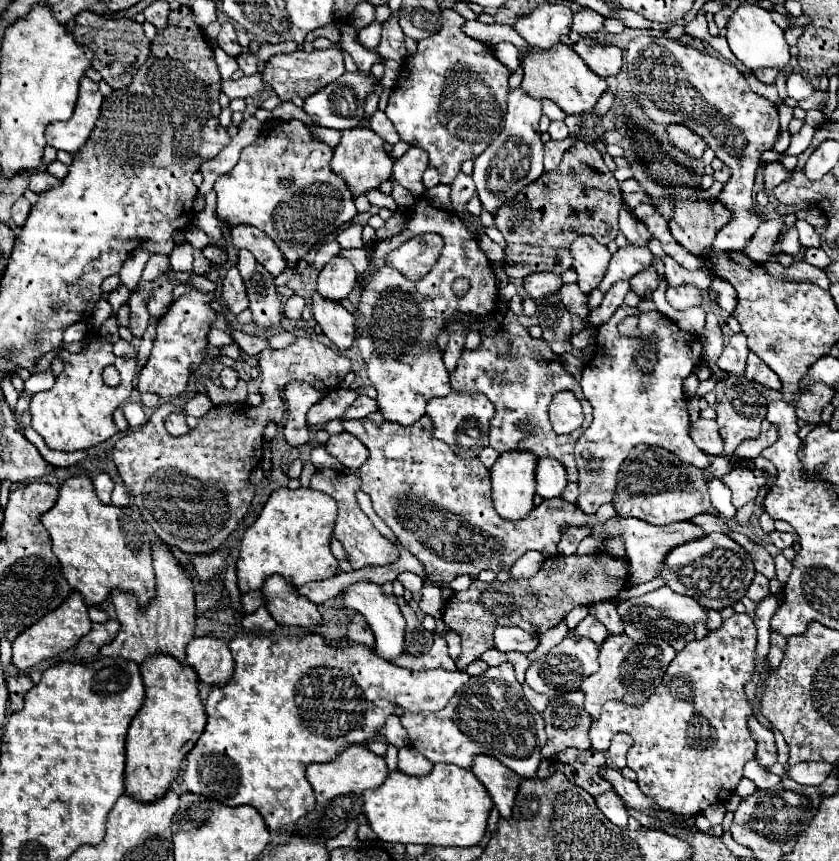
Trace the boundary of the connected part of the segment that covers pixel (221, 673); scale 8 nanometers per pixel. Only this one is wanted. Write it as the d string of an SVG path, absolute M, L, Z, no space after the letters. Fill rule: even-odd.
M213 636L193 638L185 650L187 664L195 670L199 682L207 686L225 686L233 674L233 658L227 642Z

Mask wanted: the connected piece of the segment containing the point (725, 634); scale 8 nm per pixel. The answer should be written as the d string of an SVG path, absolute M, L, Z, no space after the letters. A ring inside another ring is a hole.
M733 614L719 630L711 630L701 642L689 642L673 658L665 680L645 704L629 706L621 700L607 702L601 718L591 724L591 748L603 750L603 746L609 746L611 734L627 732L635 740L631 752L627 752L627 766L637 774L637 784L645 796L677 816L697 816L707 807L719 804L735 792L743 776L743 766L755 756L755 742L745 726L751 716L745 684L755 672L755 646L757 630L753 620L747 614Z

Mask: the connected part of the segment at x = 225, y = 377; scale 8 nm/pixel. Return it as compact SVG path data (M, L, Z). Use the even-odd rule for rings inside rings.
M223 368L223 370L221 370L219 380L221 380L223 388L229 388L229 390L231 390L231 388L235 388L235 386L237 386L239 376L237 376L237 372L235 372L233 368Z

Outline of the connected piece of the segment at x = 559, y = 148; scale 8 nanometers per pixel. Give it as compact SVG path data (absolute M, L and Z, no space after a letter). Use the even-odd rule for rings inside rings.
M571 138L561 140L561 142L557 142L557 140L545 142L545 172L551 172L551 170L555 170L555 168L559 166L563 152L565 152L571 144L573 144Z

